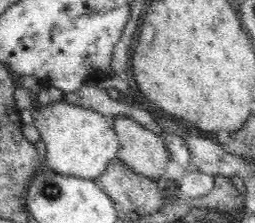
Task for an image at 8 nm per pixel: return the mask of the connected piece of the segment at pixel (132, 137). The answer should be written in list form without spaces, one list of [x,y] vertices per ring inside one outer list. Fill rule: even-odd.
[[[119,115],[112,124],[119,140],[118,158],[131,171],[152,179],[166,172],[171,159],[161,136],[126,115]]]

